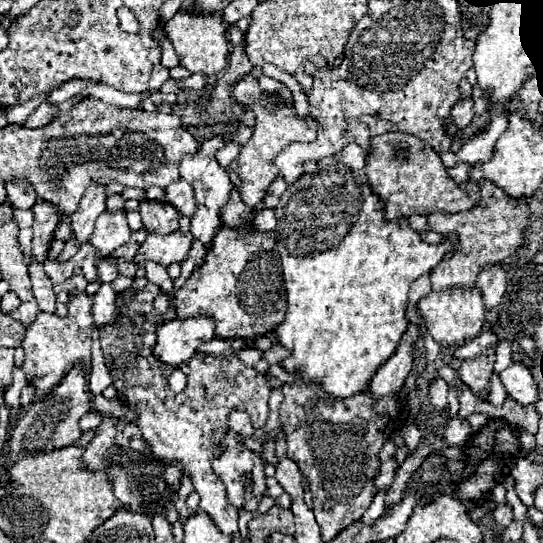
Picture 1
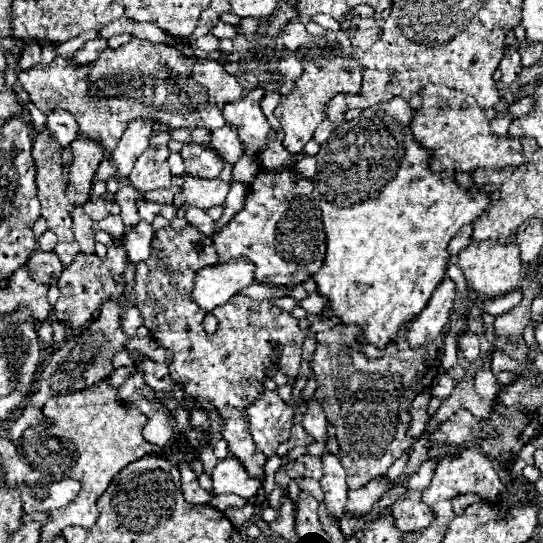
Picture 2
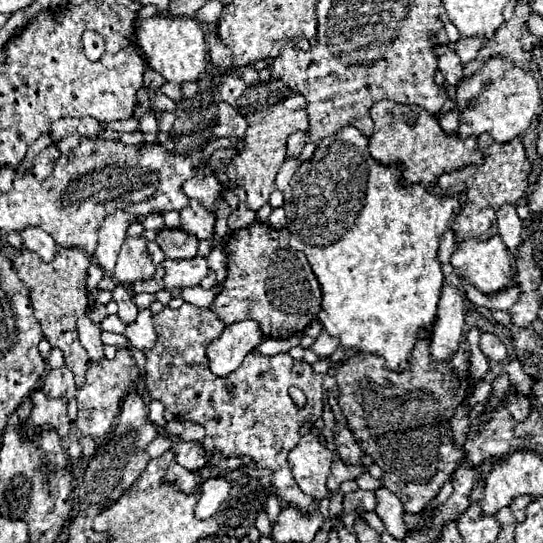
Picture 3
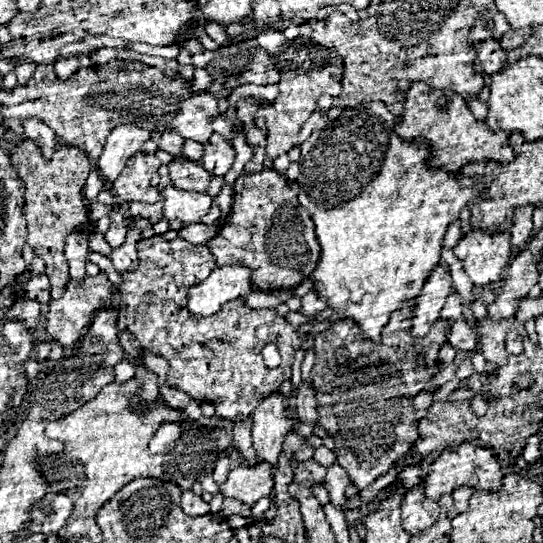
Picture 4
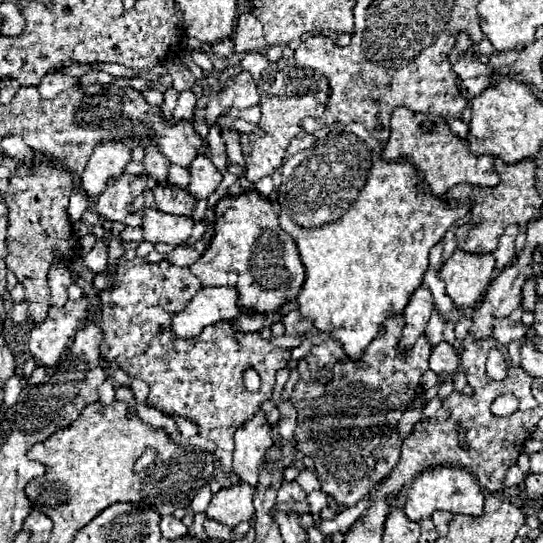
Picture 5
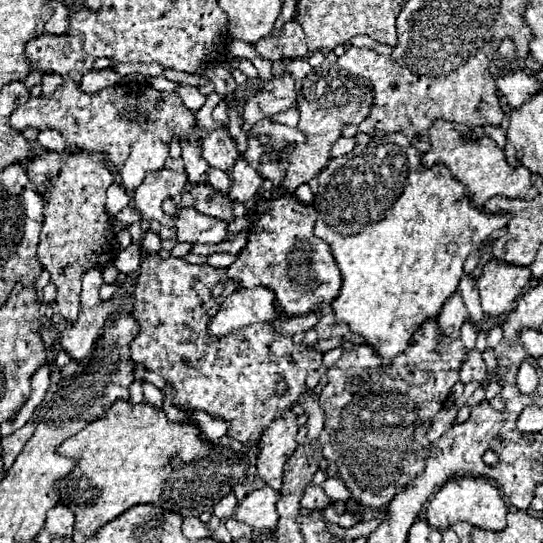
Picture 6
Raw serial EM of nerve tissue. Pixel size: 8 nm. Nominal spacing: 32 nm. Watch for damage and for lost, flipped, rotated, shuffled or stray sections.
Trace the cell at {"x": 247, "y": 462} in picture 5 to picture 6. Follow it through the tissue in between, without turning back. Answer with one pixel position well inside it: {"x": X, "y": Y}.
{"x": 279, "y": 440}

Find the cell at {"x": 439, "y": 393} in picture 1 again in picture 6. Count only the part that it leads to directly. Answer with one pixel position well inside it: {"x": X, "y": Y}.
{"x": 475, "y": 370}

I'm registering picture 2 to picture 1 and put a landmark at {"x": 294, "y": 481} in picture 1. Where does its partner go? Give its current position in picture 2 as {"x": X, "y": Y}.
{"x": 322, "y": 429}

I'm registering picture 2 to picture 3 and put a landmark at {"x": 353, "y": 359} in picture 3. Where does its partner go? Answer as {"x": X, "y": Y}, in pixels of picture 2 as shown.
{"x": 341, "y": 324}

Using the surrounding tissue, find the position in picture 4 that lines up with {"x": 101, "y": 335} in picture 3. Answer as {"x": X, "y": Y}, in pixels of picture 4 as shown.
{"x": 86, "y": 250}

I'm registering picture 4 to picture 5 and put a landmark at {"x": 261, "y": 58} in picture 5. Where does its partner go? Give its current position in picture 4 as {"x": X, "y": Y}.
{"x": 278, "y": 35}

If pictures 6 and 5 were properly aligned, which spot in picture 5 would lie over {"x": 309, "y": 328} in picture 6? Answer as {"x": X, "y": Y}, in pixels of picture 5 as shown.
{"x": 278, "y": 322}

